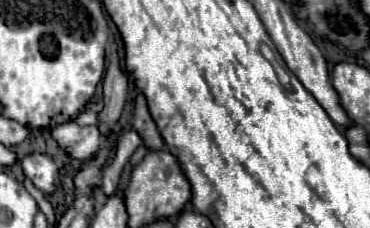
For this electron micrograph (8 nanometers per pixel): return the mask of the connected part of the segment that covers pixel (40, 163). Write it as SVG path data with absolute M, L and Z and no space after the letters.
M30 154L22 160L24 174L34 182L38 190L44 194L56 188L56 178L60 174L60 166L46 154Z

